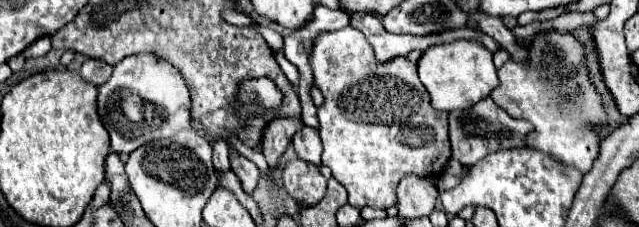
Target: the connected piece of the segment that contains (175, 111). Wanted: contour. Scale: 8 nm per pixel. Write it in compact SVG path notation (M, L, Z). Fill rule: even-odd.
M152 53L124 57L112 77L98 87L98 113L110 133L112 151L130 155L144 145L144 137L172 137L180 127L190 129L190 91L178 67Z

